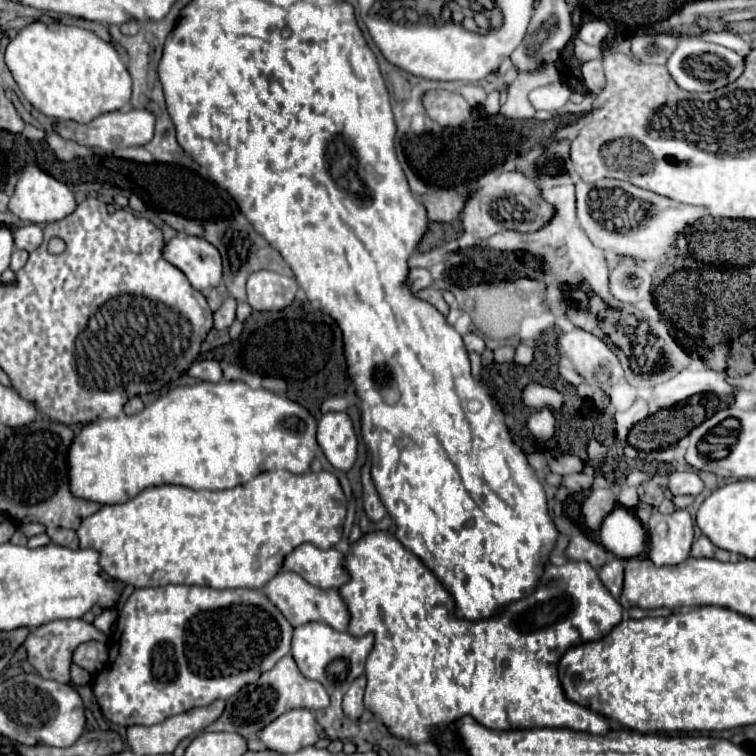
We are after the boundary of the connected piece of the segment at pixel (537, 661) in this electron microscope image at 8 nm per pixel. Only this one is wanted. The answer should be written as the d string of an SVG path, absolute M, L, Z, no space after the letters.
M374 531L374 533L362 535L356 543L352 543L350 551L346 555L346 571L350 573L350 581L344 583L344 587L340 587L340 595L344 597L344 601L348 605L348 611L350 611L348 633L354 635L354 637L362 637L362 635L368 635L368 633L374 635L374 649L370 651L368 659L366 659L366 679L368 679L368 683L366 683L366 691L364 691L364 707L368 711L372 711L394 737L404 739L404 741L412 741L416 745L434 743L434 745L438 745L444 751L462 751L462 753L468 753L468 749L464 745L464 739L462 739L462 735L458 731L458 723L464 717L472 717L478 725L482 725L482 727L486 727L490 731L532 729L532 727L572 729L572 731L596 733L596 735L606 735L606 733L614 731L614 725L606 717L590 711L588 707L582 707L582 705L566 699L564 689L562 689L560 679L558 679L558 663L560 663L560 659L564 657L564 653L570 647L576 647L580 643L598 641L598 639L606 637L622 621L622 605L610 595L610 591L604 587L604 583L600 581L600 577L598 577L598 573L596 573L596 569L592 565L588 565L584 561L566 561L562 567L550 563L546 567L546 571L544 571L536 591L530 597L520 599L516 603L510 603L500 615L496 615L492 619L482 619L482 621L468 621L468 619L456 617L454 615L454 599L452 599L452 595L432 575L432 571L428 571L424 567L424 563L414 553L404 549L404 545L394 537L392 531Z

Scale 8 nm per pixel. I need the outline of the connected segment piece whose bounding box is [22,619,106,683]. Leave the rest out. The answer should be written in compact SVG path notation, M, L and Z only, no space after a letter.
M66 619L66 621L56 621L56 623L48 623L44 627L36 627L26 641L22 643L22 647L26 649L26 659L28 663L46 679L58 681L58 683L70 683L70 657L72 651L84 643L84 641L98 641L98 639L106 639L102 631L98 631L94 625L82 621L82 619Z

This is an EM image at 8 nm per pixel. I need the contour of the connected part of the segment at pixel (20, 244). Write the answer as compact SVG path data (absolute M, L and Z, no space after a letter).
M24 225L14 229L14 241L18 249L34 251L42 243L42 227L40 225Z

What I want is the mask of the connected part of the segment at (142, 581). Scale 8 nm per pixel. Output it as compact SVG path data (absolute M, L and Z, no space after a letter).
M266 471L260 473L258 477L254 477L252 481L248 481L246 485L238 485L234 489L224 489L224 491L194 491L188 487L178 487L178 485L158 485L158 487L148 487L144 489L140 495L136 495L134 499L126 501L126 503L116 503L116 505L102 505L100 511L96 511L94 515L86 517L84 523L78 529L78 537L80 537L80 547L94 547L100 549L102 559L100 563L104 563L104 569L110 577L120 579L126 585L134 585L134 587L162 587L168 583L174 585L206 585L212 589L230 589L230 587L244 587L244 589L260 589L264 587L264 583L268 583L268 579L272 579L272 575L280 573L284 557L288 553L292 553L296 547L300 547L302 543L312 543L318 549L330 549L334 547L340 539L342 539L342 525L346 519L346 497L344 491L338 483L338 479L328 473L306 473L306 475L294 475L290 471Z

